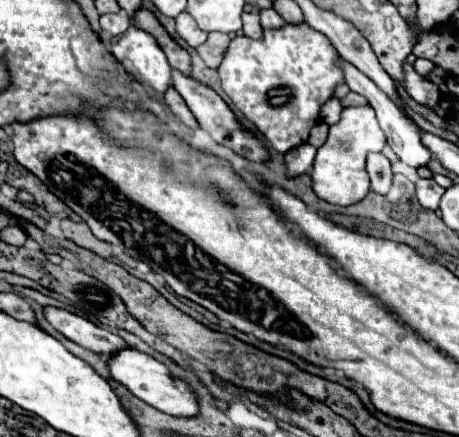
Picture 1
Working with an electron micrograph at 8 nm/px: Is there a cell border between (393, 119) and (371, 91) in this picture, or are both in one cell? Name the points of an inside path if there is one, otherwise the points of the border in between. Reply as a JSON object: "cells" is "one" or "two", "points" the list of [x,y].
{"cells":"one","points":[[384,105]]}

